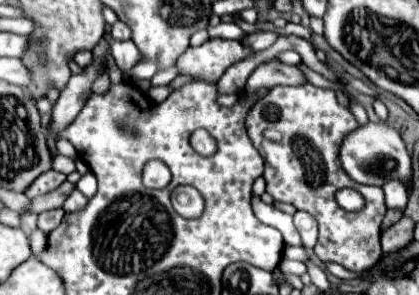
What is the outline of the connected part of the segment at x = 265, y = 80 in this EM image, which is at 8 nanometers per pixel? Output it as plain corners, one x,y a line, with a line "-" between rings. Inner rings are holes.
271,61
271,63
263,63
259,65
251,75
249,75
249,83
245,85
241,99
251,99
255,95
255,91
263,89
263,87
273,87
273,85
303,85
307,83
307,77
303,75
301,69
279,63
279,61

